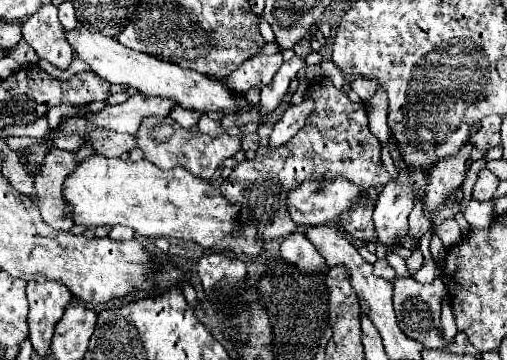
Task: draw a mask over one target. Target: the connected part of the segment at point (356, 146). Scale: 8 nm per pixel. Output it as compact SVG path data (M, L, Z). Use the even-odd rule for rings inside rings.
M319 77L309 83L303 95L311 95L315 99L315 107L307 117L305 127L283 147L271 149L259 147L253 159L245 159L233 169L233 173L223 181L221 193L231 203L241 203L241 221L243 225L255 225L261 241L275 241L283 235L291 235L295 231L295 223L287 217L287 193L301 185L303 181L319 181L329 175L345 177L353 185L359 187L359 199L339 215L341 229L361 241L377 241L375 225L373 225L373 209L375 203L369 197L369 189L385 187L391 181L391 175L385 171L381 163L381 143L369 131L367 107L365 103L353 103L341 89L333 85L329 77Z

